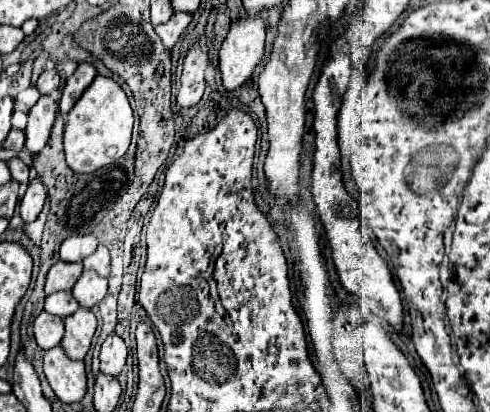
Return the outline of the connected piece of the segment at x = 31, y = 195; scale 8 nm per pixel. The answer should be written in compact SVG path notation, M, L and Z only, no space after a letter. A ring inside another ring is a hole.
M38 176L38 178L30 180L28 190L26 190L24 198L20 200L20 216L22 216L22 220L24 222L36 220L36 216L40 214L40 210L44 206L44 200L46 200L46 188L44 188L40 176Z

